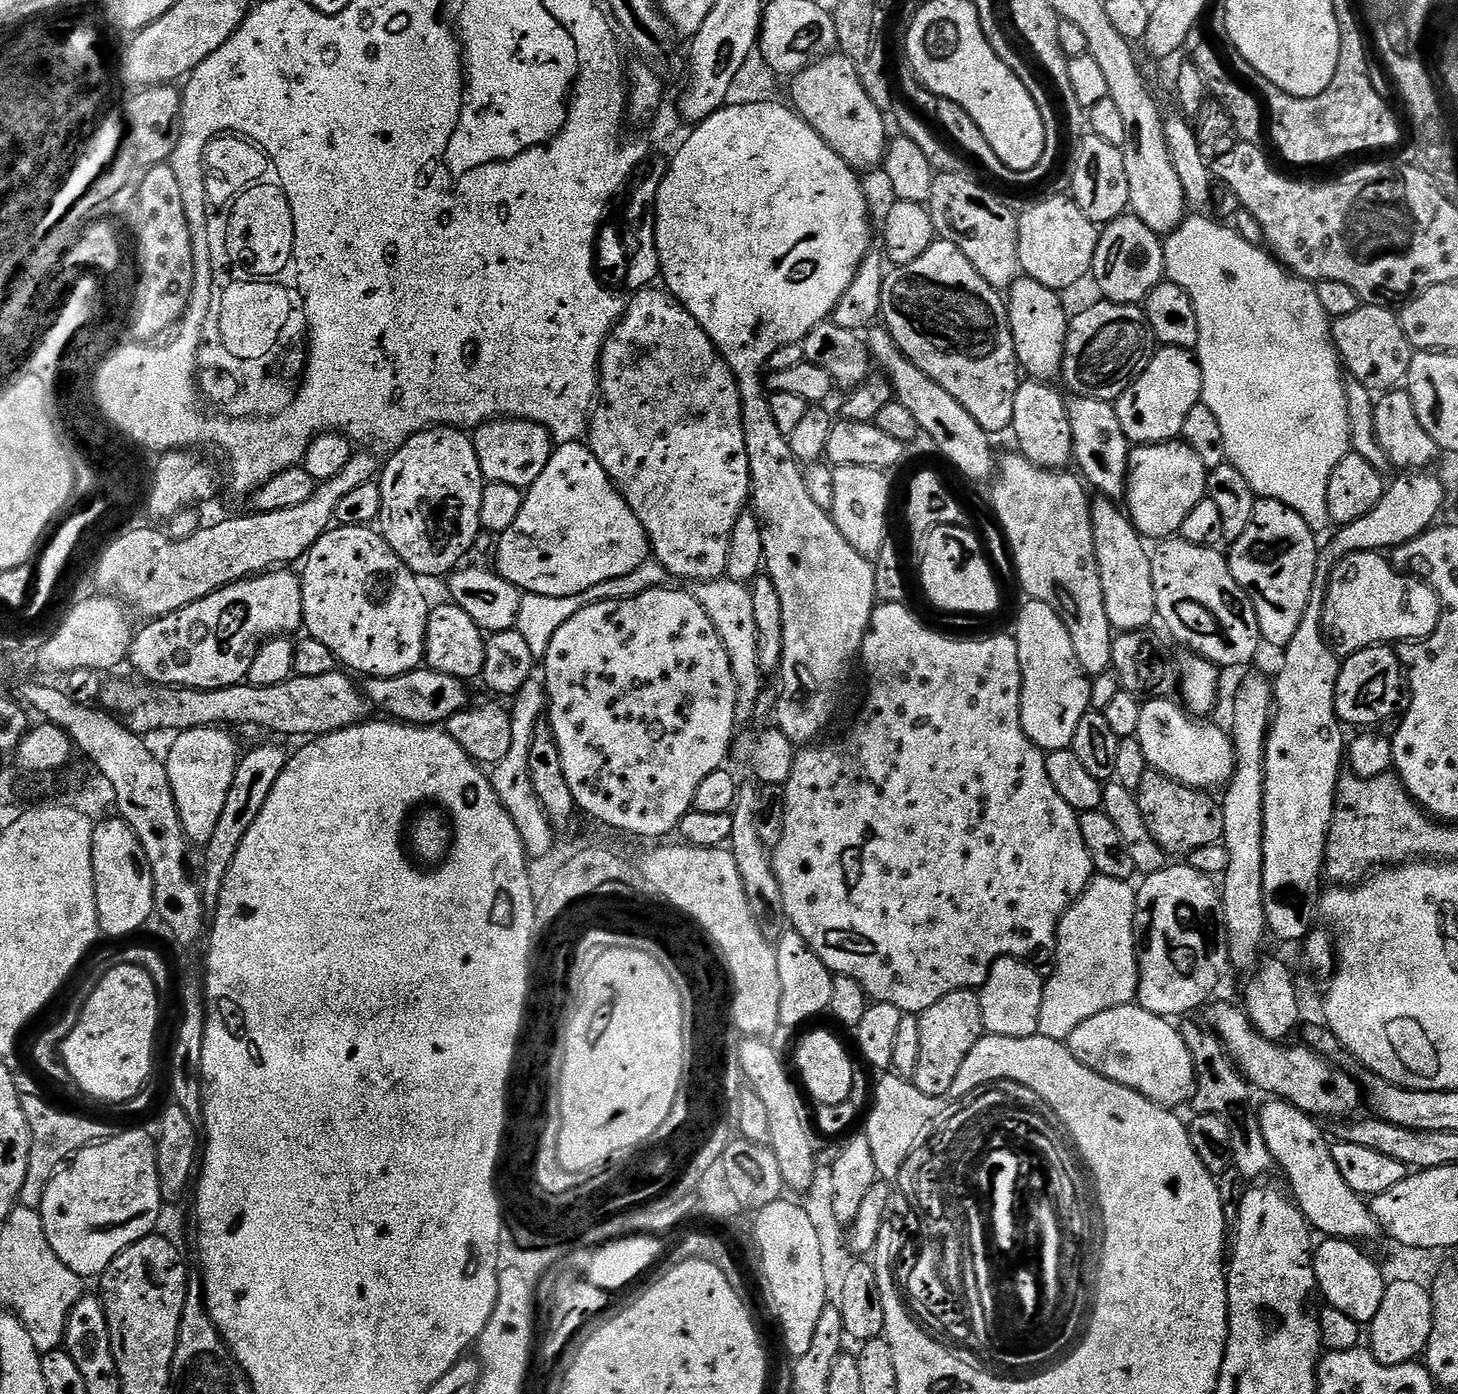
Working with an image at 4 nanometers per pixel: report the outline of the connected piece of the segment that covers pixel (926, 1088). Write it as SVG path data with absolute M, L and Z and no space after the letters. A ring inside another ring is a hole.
M963 988L946 994L946 998L938 998L934 1006L919 1013L918 1035L918 1064L910 1078L912 1084L922 1090L922 1094L947 1097L962 1062L966 1062L970 1050L986 1035L979 995L973 989Z

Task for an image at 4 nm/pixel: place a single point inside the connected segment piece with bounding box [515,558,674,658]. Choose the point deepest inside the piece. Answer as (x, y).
(539, 617)

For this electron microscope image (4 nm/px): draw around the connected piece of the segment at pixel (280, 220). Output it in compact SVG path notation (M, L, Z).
M288 187L284 188L258 188L248 192L244 198L240 198L236 202L234 208L234 216L222 216L222 218L232 218L232 226L230 226L230 242L233 243L232 254L240 260L244 260L254 272L260 274L272 274L276 270L280 270L288 258L290 246L294 242L294 222L290 220L290 212L288 212Z

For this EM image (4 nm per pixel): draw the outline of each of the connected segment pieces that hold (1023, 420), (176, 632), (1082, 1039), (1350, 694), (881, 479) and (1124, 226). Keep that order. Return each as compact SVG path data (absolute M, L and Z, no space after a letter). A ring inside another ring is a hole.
M1029 379L1021 383L1014 398L1014 418L1010 429L1016 435L1019 455L1025 456L1034 466L1064 470L1073 463L1072 427L1068 421L1068 405L1048 382Z
M269 570L260 573L258 576L249 576L247 580L240 580L236 584L226 586L222 590L218 590L214 594L210 594L206 598L202 598L198 602L194 602L190 606L186 606L180 612L174 614L166 614L158 616L147 621L148 624L144 629L137 631L132 637L132 650L130 653L130 664L136 667L135 675L143 678L149 684L167 684L173 688L201 688L209 692L210 690L218 690L226 686L234 686L235 684L243 684L248 679L248 671L254 662L256 652L260 649L261 644L265 640L273 638L288 638L293 634L291 632L300 632L304 622L304 611L302 610L302 586L300 585L300 576L292 573L292 570Z
M1133 1002L1114 1006L1114 1010L1102 1010L1102 1014L1094 1014L1094 1018L1082 1022L1082 1026L1070 1034L1066 1043L1082 1066L1102 1074L1102 1078L1110 1078L1110 1082L1118 1082L1156 1104L1176 1106L1172 1104L1180 1104L1183 1100L1185 1103L1189 1099L1196 1081L1196 1071L1192 1066L1192 1055L1180 1037L1180 1028L1172 1024L1175 1023L1171 1019L1150 1014L1150 1010Z
M1391 647L1363 648L1345 655L1336 683L1336 719L1360 726L1380 726L1391 716L1400 716L1406 704L1406 672Z
M846 466L834 471L834 502L830 515L838 530L858 550L858 554L874 558L882 550L882 542L889 539L888 532L888 480L878 468Z
M1131 214L1119 216L1103 225L1094 250L1091 279L1096 279L1105 301L1110 304L1143 305L1148 295L1165 279L1164 240L1161 233L1150 230L1142 218Z

